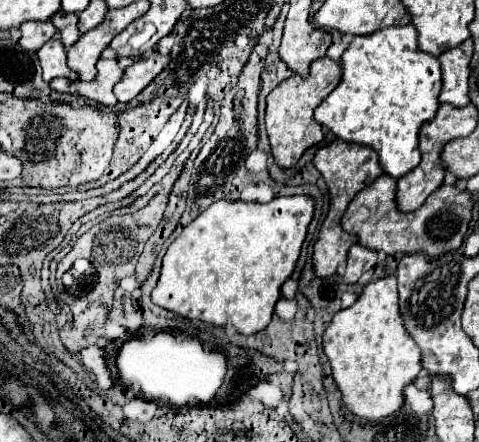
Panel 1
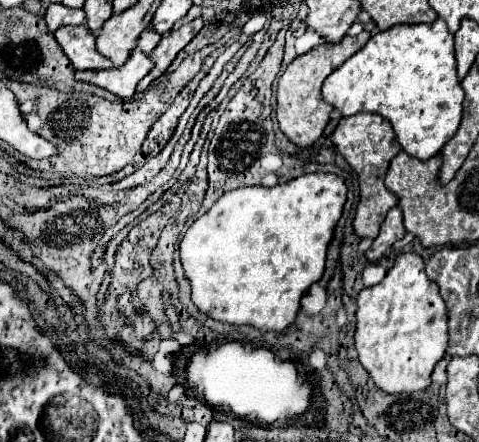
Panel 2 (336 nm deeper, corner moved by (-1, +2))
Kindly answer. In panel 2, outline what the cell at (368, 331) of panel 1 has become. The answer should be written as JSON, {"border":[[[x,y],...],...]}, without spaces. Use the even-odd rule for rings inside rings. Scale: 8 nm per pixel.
{"border":[[[401,253],[385,279],[359,293],[355,347],[361,365],[385,393],[415,393],[431,385],[431,373],[447,351],[447,307],[417,253]]]}

